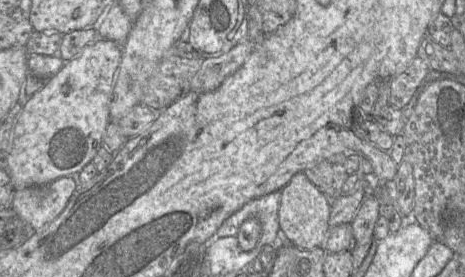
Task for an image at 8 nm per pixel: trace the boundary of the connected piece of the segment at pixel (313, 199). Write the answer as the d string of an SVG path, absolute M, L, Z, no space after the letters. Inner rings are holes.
M303 172L294 174L280 190L278 223L287 241L302 250L323 245L330 225L330 205L324 195L308 180Z

